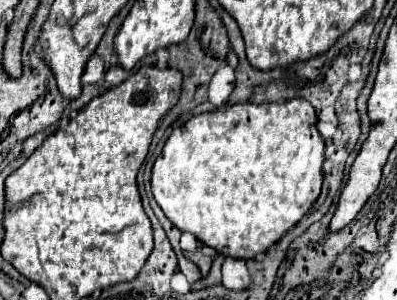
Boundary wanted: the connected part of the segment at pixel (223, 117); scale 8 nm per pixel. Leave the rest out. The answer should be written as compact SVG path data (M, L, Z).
M291 98L289 102L263 102L263 104L253 104L253 102L243 102L243 104L233 104L233 106L223 106L211 112L203 112L197 116L191 116L183 126L175 128L169 136L169 140L163 146L163 152L157 156L153 170L151 170L151 190L153 196L157 200L157 204L161 206L161 210L165 212L165 216L181 230L181 232L191 232L197 236L197 240L201 240L203 244L211 246L213 250L221 252L223 256L231 256L231 258L241 258L241 260L249 260L255 258L257 254L265 252L271 244L275 244L289 228L293 228L313 206L313 202L317 200L319 192L321 192L321 184L323 184L323 146L325 140L321 138L321 134L317 132L317 116L313 106L305 100L305 98Z

